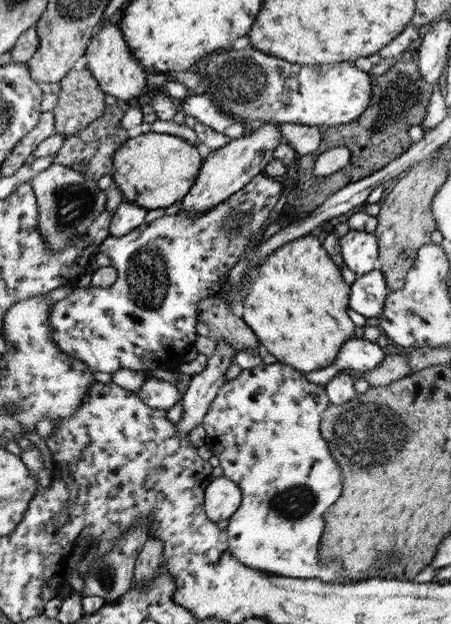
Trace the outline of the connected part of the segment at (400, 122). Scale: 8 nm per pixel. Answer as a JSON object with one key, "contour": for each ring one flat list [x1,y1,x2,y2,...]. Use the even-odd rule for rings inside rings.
{"contour":[[405,52,393,66,381,76,372,79,372,97,365,112,351,122,331,126,324,132,321,147,313,156,303,156,299,160,298,185,295,187,295,202,292,210,302,212,314,211,332,194,348,184,357,182,378,170,386,164,402,156,413,143,409,137,409,128,419,126,427,114,429,98,434,85,428,84,420,74,418,63,413,58,414,52],[343,146,350,151,350,162,341,170,329,176,316,176,313,173,313,162,318,160,319,152,325,153,331,148]]}

